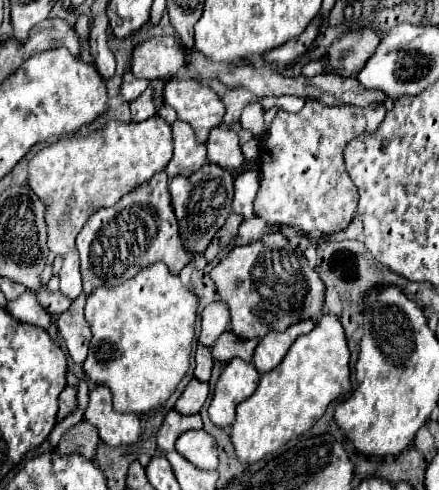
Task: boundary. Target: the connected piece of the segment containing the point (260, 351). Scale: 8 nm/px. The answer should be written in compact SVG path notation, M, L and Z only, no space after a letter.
M300 321L298 325L290 325L290 329L282 333L268 333L266 337L262 337L254 351L254 367L258 369L258 373L266 373L274 369L284 359L296 337L300 333L310 333L312 327L314 321Z

